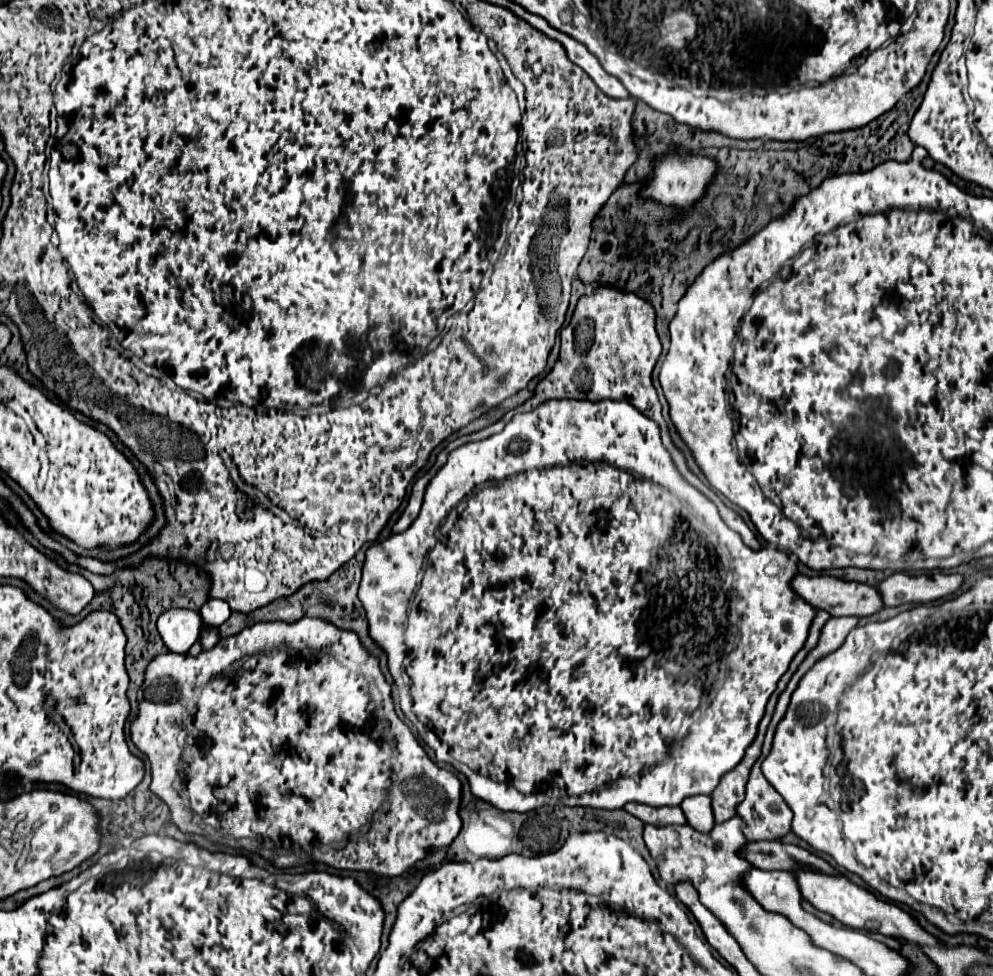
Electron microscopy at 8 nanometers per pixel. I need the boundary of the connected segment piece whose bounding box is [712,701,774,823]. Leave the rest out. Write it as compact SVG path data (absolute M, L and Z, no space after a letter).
M768 701L768 707L770 707L770 713L764 713L764 717L758 725L756 739L746 749L746 755L744 755L742 763L738 763L730 773L726 773L726 777L722 777L718 789L714 789L714 793L712 793L712 811L714 811L714 821L716 823L722 823L722 821L734 817L734 805L738 805L738 801L742 801L742 797L744 797L744 787L746 787L746 781L748 781L750 767L754 765L754 761L760 755L764 733L766 733L766 727L768 727L768 723L772 719L772 713L774 713L772 701Z

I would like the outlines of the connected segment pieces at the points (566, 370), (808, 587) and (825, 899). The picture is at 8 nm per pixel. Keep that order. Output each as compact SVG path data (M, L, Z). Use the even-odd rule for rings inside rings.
M598 289L598 293L584 295L576 311L572 315L572 321L566 329L562 329L562 345L560 345L560 357L554 365L554 369L538 383L532 399L528 399L522 407L508 411L500 421L494 425L460 437L452 441L446 447L446 455L468 443L486 439L494 433L500 433L504 425L518 413L532 411L538 405L542 405L548 399L588 399L588 401L602 401L602 399L616 399L616 401L628 401L638 411L642 411L646 417L658 423L660 435L664 435L666 423L662 419L660 401L656 397L656 389L652 385L652 369L662 353L662 345L656 335L654 327L654 309L646 305L644 299L638 299L632 293L618 293L616 289ZM592 373L592 383L590 383Z
M796 575L790 583L792 591L798 593L806 603L810 603L814 609L822 609L830 613L832 617L842 617L842 615L854 615L854 617L866 617L882 609L882 597L878 589L864 585L864 583L854 583L854 581L842 581L836 577L820 575L820 577L806 577L806 575Z
M796 869L794 871L798 879L798 889L802 893L802 899L812 903L818 911L824 911L844 923L846 927L852 929L864 929L870 933L882 933L888 937L902 937L906 941L912 941L916 945L940 945L930 933L926 933L906 911L892 903L884 903L876 899L870 891L850 883L846 877L832 877L820 871L810 871L810 869Z

